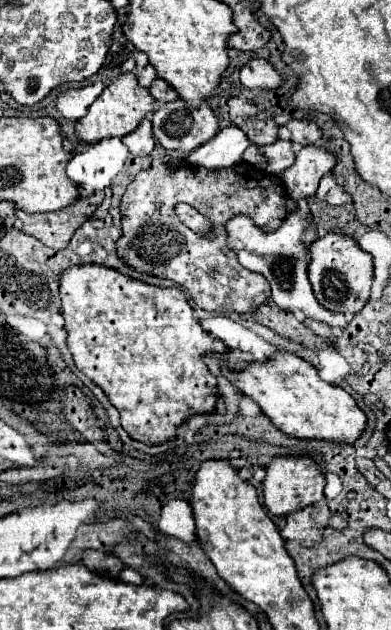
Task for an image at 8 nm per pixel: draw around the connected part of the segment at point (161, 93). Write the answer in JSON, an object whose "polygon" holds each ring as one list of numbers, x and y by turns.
{"polygon":[[158,77,154,79,154,83,150,85,148,91,158,101,174,101,174,99,178,99,178,93,174,93,174,89,170,89,170,85,166,85,166,81,162,81]]}

